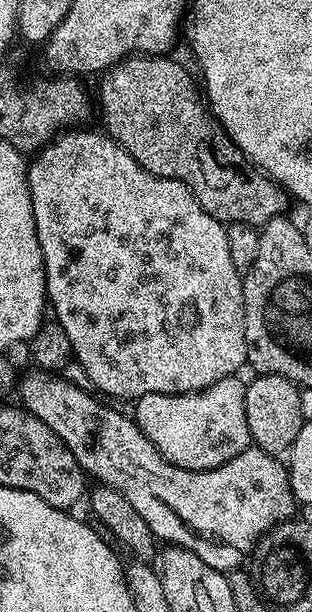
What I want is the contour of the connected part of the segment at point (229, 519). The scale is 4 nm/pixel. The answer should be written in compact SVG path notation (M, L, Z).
M37 368L31 371L31 374L26 374L23 378L21 375L16 386L17 397L22 397L21 405L32 416L44 420L44 424L48 424L48 428L52 428L52 432L56 432L56 436L64 440L68 452L76 456L83 474L95 483L116 488L116 492L120 492L120 496L124 496L124 500L128 500L128 504L132 504L132 508L140 512L140 517L147 522L148 528L152 528L154 537L163 543L183 546L185 550L196 552L196 556L200 556L204 564L229 572L239 569L243 565L242 561L245 558L247 561L248 556L253 555L254 547L263 534L269 534L273 526L289 522L295 517L296 503L289 472L281 466L283 463L279 459L258 446L247 446L244 452L240 452L240 456L228 460L228 464L220 468L185 470L159 454L152 440L144 436L144 432L129 413L121 414L120 411L105 406L110 404L99 400L89 389L81 390L76 383L62 378L66 376Z

